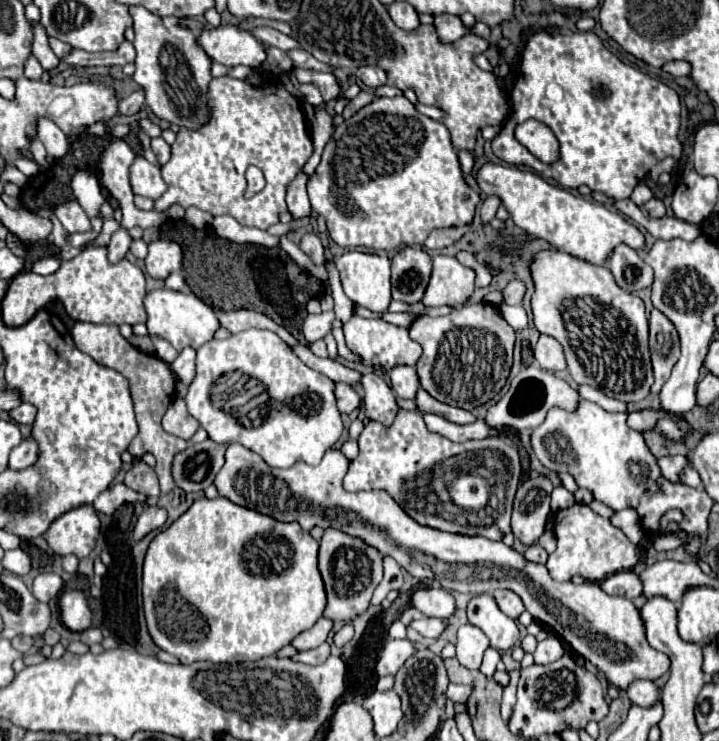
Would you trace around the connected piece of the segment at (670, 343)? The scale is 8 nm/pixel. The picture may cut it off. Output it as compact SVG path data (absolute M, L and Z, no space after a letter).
M657 309L651 311L649 317L649 349L653 361L653 385L651 393L659 393L663 383L669 379L673 365L679 359L679 335L675 325Z

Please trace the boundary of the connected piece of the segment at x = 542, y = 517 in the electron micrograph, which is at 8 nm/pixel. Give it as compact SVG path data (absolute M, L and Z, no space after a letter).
M543 475L523 481L517 489L511 527L513 535L525 545L533 545L543 535L543 527L551 513L551 491L553 483Z

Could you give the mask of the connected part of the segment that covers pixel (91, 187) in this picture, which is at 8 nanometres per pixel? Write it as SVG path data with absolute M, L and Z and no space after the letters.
M78 171L72 179L71 188L73 195L81 207L85 209L85 213L89 215L91 225L93 225L93 229L89 233L83 233L83 243L87 243L89 239L95 239L101 233L103 221L99 219L99 214L105 199L97 177L93 172Z

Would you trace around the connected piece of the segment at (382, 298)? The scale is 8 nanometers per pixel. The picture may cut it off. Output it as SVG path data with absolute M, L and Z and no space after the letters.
M347 251L337 259L345 295L375 313L383 313L391 301L391 263L385 255Z

